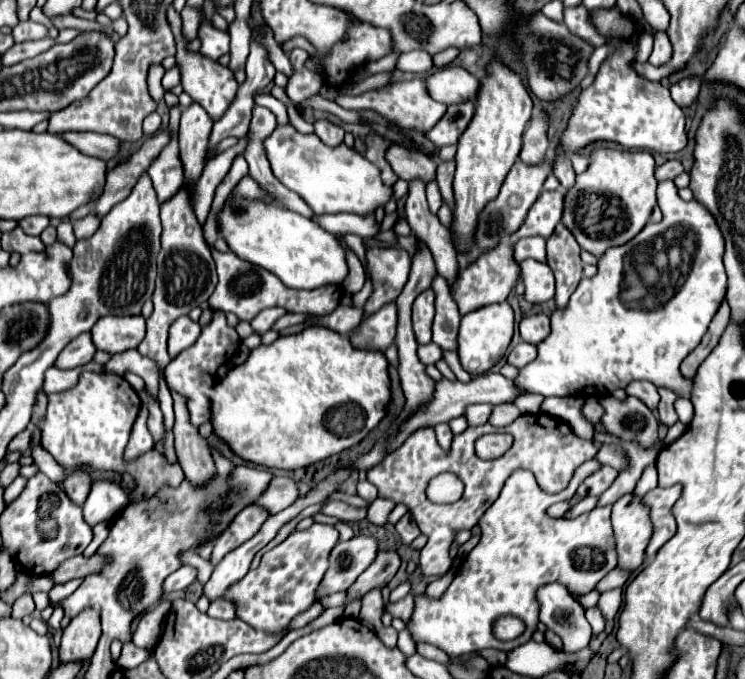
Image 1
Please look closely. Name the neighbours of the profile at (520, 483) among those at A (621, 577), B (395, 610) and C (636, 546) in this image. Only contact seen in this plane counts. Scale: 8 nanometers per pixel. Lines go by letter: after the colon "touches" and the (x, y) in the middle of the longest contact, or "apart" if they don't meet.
A: touches (604, 576)
B: touches (412, 608)
C: touches (614, 536)

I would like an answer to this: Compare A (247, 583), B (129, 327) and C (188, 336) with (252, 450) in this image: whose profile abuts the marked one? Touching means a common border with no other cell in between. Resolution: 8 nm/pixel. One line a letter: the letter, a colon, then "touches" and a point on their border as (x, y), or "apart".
A: apart
B: apart
C: apart

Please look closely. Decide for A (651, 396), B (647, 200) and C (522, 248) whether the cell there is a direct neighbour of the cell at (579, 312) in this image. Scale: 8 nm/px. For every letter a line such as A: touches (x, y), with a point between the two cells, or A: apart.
A: touches (643, 380)
B: touches (627, 241)
C: apart

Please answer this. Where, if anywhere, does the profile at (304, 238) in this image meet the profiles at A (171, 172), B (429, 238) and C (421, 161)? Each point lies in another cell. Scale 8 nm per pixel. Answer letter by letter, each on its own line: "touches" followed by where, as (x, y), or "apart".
A: apart
B: apart
C: apart

